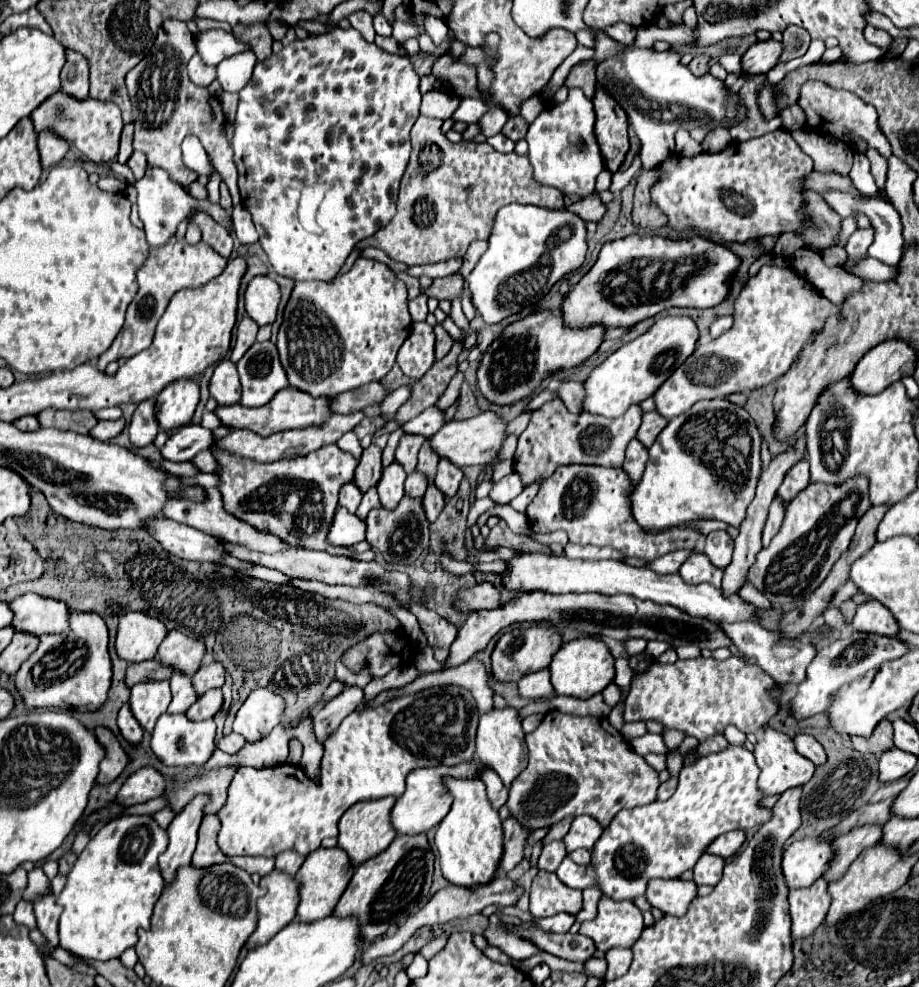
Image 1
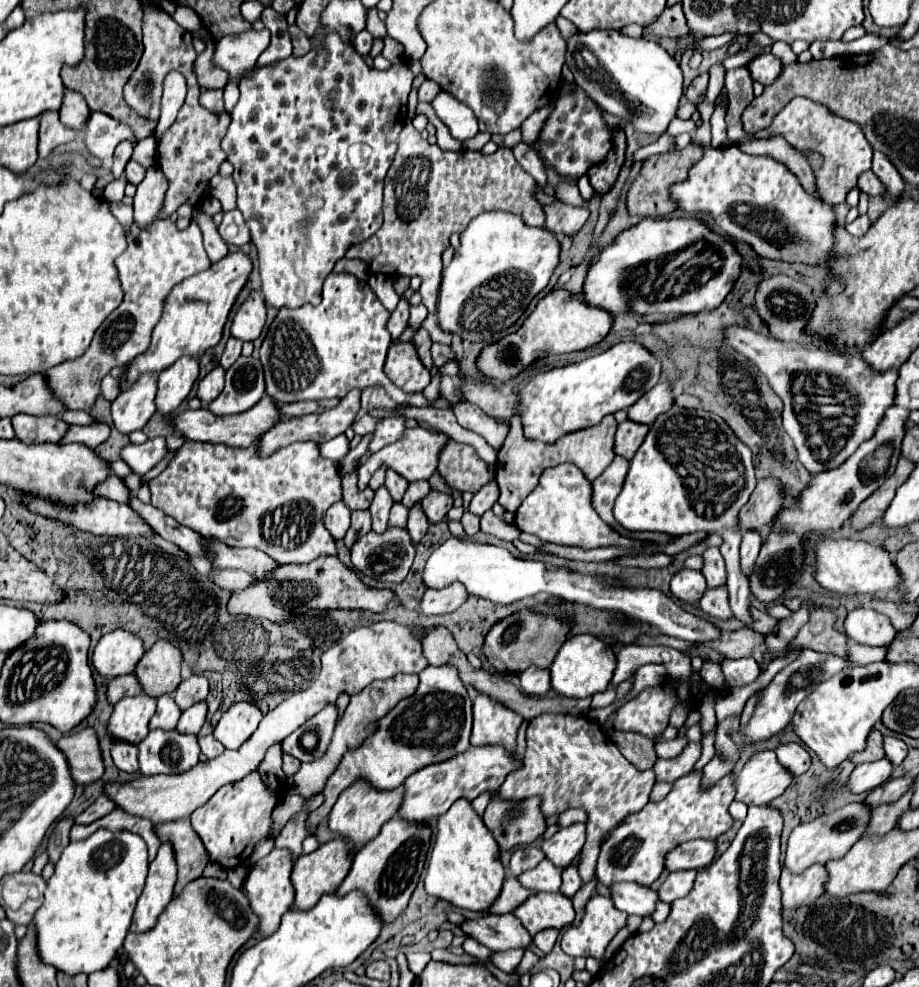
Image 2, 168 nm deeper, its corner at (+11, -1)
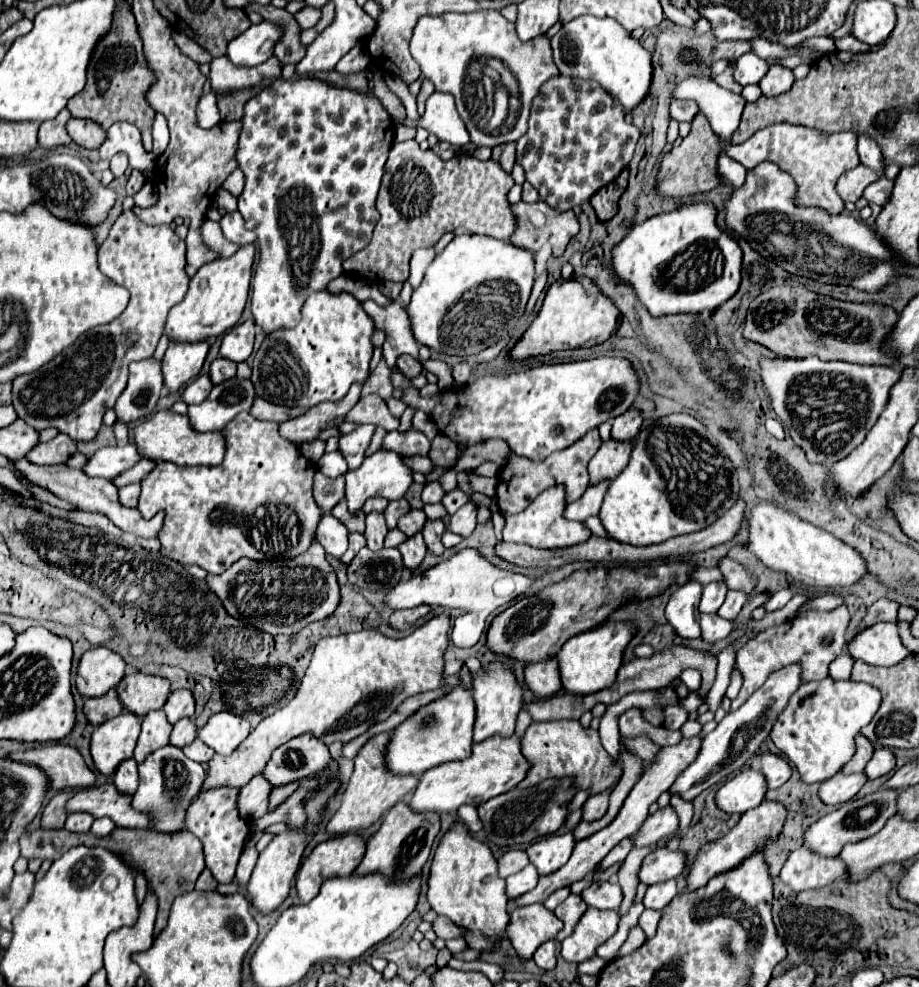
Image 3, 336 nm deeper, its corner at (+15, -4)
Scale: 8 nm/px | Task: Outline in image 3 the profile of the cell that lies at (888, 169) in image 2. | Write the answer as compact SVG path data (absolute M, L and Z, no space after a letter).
M864 134L858 136L858 156L860 156L860 162L862 162L864 166L870 166L870 168L876 170L880 176L884 176L884 174L882 174L882 170L886 168L884 156L882 156L880 148L876 146L876 142L872 142L872 140L870 140L868 136L864 136Z

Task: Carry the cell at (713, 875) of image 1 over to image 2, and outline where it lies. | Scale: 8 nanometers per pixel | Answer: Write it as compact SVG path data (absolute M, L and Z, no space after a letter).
M674 871L668 875L668 879L658 887L658 897L664 903L672 903L674 899L684 897L694 883L696 871Z

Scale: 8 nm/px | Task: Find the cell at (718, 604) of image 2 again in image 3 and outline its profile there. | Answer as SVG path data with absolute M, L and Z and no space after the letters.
M700 614L700 628L702 628L702 638L706 642L716 642L722 640L730 634L732 630L732 622L714 614Z

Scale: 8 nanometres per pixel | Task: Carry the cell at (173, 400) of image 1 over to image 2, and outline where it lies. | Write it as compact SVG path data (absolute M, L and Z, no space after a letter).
M180 357L180 361L172 363L168 369L164 369L164 373L160 373L156 407L162 415L174 411L188 397L198 373L200 365L196 357Z

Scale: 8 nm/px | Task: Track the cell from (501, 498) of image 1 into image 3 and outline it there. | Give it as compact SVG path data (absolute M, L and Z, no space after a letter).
M468 502L464 504L452 518L450 518L450 526L448 530L454 532L454 534L460 534L460 536L470 536L476 528L476 512L478 512L478 506L474 502Z

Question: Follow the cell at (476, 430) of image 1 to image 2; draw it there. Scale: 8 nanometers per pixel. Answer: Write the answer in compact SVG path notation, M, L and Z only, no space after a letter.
M414 427L414 429L406 429L404 437L400 437L400 441L386 445L384 449L380 449L378 453L372 453L368 457L366 463L360 465L358 469L358 489L366 489L372 473L378 467L386 467L386 469L394 469L396 473L400 473L400 477L404 477L408 483L412 481L420 481L420 479L430 479L432 473L438 467L438 453L442 449L442 445L448 441L448 435L444 433L430 433L422 427Z

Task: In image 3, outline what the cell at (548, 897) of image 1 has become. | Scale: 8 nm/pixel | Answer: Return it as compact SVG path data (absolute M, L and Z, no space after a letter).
M544 904L520 906L510 910L510 922L506 934L520 958L532 958L536 948L546 940L552 940L562 930L562 920Z

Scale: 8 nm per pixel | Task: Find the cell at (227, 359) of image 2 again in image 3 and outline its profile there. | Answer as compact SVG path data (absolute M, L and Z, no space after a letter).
M218 356L212 362L212 366L210 366L210 378L212 378L214 384L220 384L220 382L224 382L228 378L234 378L234 376L236 376L236 364L232 360Z

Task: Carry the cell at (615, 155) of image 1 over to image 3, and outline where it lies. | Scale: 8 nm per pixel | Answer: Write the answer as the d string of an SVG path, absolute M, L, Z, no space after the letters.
M624 168L618 178L610 184L606 184L604 188L600 188L594 196L592 196L592 206L598 214L598 218L604 222L604 220L610 220L614 214L616 214L616 202L618 198L622 196L624 188L628 184L628 168Z

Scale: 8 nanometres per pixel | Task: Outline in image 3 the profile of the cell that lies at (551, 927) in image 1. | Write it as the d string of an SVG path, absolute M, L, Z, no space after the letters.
M554 940L544 942L534 954L534 962L544 970L552 970L556 966L556 942Z

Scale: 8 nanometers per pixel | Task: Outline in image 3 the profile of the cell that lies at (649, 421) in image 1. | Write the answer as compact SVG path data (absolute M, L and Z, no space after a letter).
M608 438L606 442L602 442L600 450L592 456L588 464L590 484L596 484L604 478L610 478L610 480L616 478L628 464L630 452L632 452L632 440Z

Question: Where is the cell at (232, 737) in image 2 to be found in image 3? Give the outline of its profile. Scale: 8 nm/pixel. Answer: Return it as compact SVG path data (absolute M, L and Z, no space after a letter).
M218 712L210 716L206 726L200 730L198 738L210 748L214 748L218 754L228 756L250 734L250 730L252 728L246 718L232 712Z

